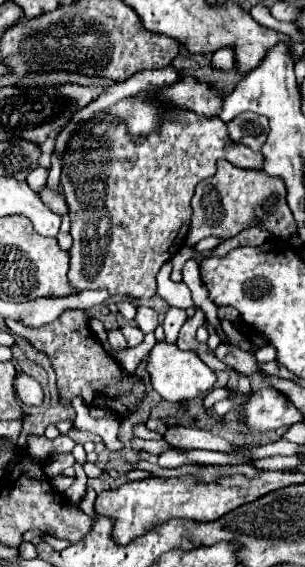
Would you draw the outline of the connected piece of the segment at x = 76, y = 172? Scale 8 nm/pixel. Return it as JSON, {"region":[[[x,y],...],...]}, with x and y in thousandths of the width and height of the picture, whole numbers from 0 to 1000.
{"region":[[[564,198],[538,212],[538,226],[485,247],[420,247],[407,226],[354,219],[341,205],[289,215],[223,254],[223,268],[203,282],[197,328],[210,335],[230,388],[236,388],[236,437],[230,437],[230,480],[223,494],[249,515],[269,511],[354,511],[361,519],[413,519],[439,526],[498,526],[511,519],[511,483],[538,462],[551,462],[610,423],[630,367],[623,353],[656,317],[698,310],[715,279],[741,279],[787,296],[866,293],[866,275],[826,268],[793,254],[774,254],[748,240],[741,219],[708,205],[695,212],[656,212],[630,198]]]}

